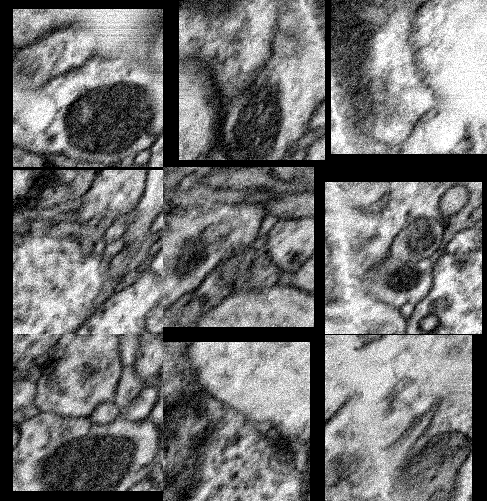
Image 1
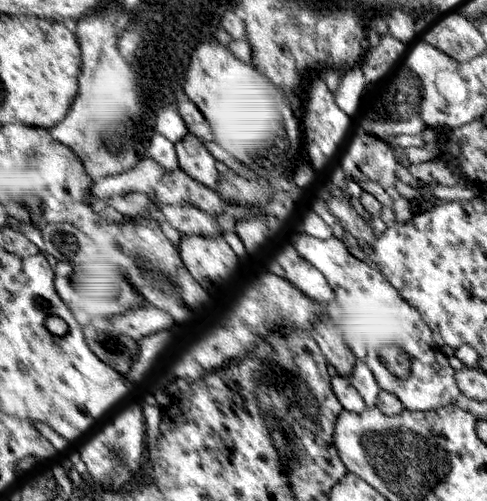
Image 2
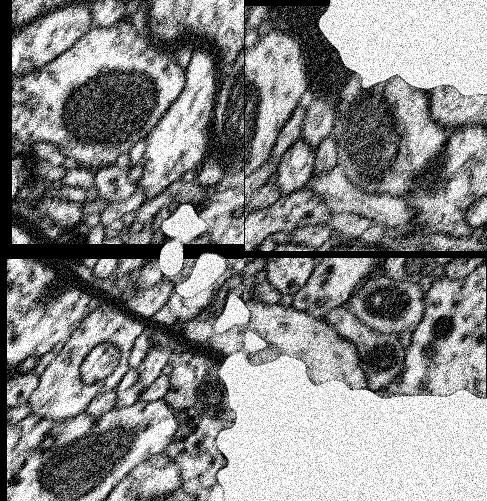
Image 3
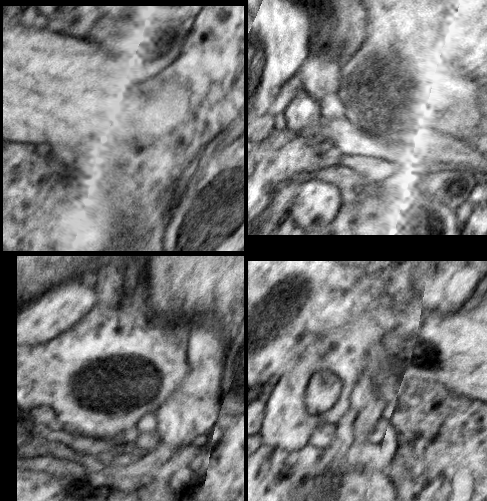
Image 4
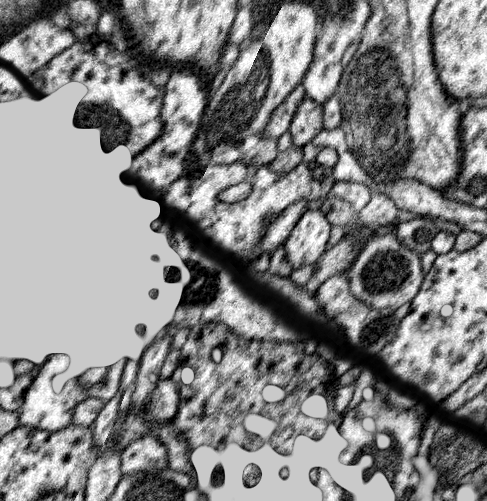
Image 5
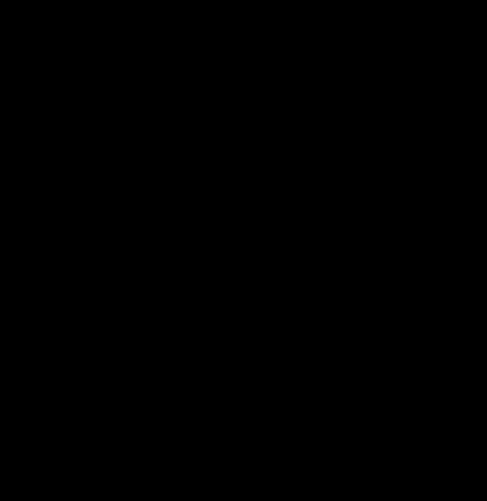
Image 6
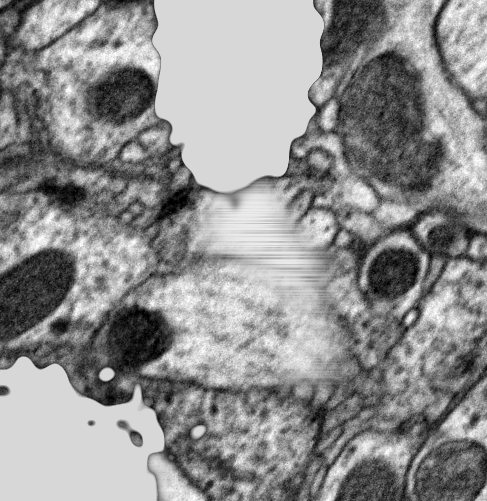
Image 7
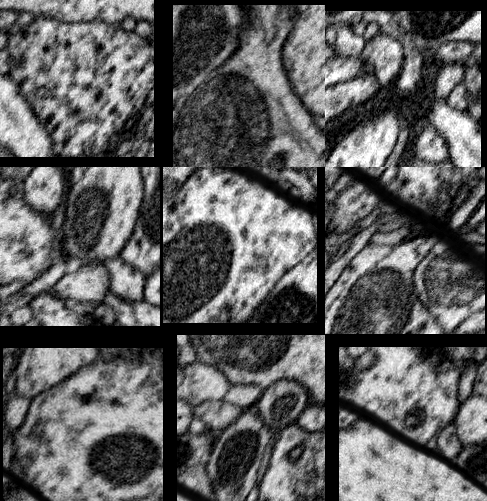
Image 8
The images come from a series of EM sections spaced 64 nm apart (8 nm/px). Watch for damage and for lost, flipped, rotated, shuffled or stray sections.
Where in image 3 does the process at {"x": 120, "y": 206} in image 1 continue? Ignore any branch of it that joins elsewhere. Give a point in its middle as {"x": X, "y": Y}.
{"x": 114, "y": 185}

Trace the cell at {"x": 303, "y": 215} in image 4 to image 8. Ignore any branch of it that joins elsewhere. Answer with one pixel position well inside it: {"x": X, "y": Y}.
{"x": 477, "y": 421}

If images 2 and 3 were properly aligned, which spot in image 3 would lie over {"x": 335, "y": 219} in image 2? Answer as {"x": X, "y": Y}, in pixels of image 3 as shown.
{"x": 134, "y": 266}

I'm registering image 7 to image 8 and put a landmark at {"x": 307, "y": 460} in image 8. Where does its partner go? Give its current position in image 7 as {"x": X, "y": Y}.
{"x": 475, "y": 291}

